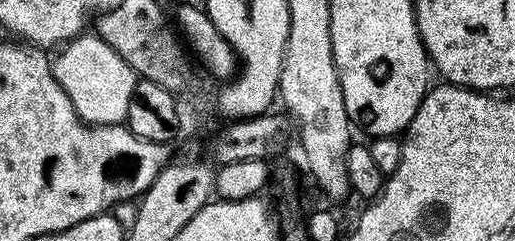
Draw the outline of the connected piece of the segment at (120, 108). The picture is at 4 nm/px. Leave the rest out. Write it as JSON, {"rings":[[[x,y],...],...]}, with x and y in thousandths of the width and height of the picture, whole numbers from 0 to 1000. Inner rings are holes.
{"rings":[[[161,133],[126,178],[120,228],[101,257],[117,365],[140,415],[161,506],[177,523],[225,523],[243,510],[249,432],[260,394],[260,290],[202,162],[183,133]]]}

